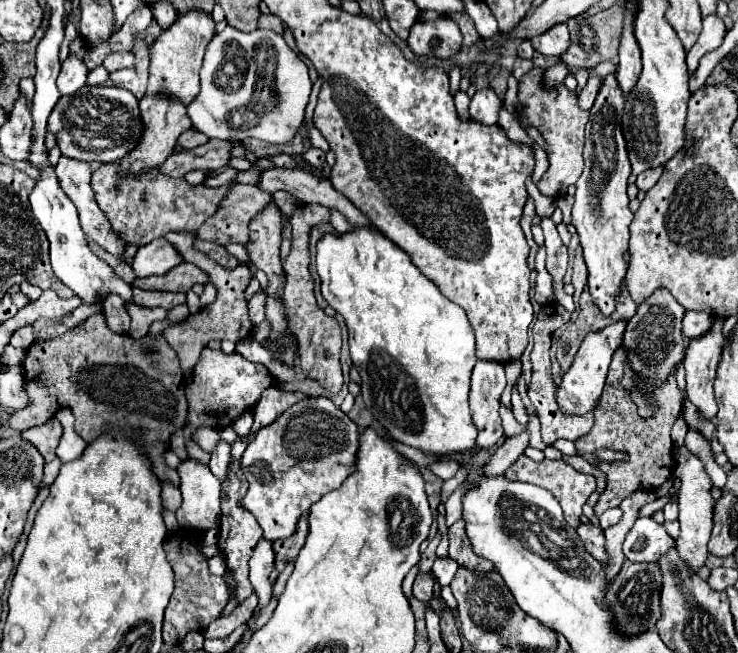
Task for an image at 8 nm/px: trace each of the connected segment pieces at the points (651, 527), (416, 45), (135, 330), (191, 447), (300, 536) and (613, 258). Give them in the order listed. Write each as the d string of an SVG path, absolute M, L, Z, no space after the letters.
M636 519L624 541L624 555L630 561L658 561L670 547L674 539L666 533L664 525L654 519Z
M436 19L432 23L416 23L410 29L408 45L418 57L452 59L462 47L462 33L452 19Z
M128 303L128 313L130 313L130 317L132 317L132 327L130 327L128 335L134 337L134 339L142 339L142 337L148 333L150 325L152 325L154 321L162 321L168 311L162 309L162 307L140 309L140 307Z
M189 440L188 442L191 442L186 444L188 455L193 459L207 464L210 459L210 454L201 449L194 441Z
M304 515L304 517L298 521L296 533L294 533L292 537L272 543L272 545L274 545L274 553L276 553L276 561L274 561L276 571L282 571L290 559L296 559L296 557L298 557L298 551L302 549L304 541L306 541L306 535L308 535L308 519L306 519L306 515Z
M608 75L602 83L602 89L596 97L594 107L590 109L590 121L586 123L586 143L584 143L584 171L576 181L576 195L572 207L572 225L580 237L584 263L588 267L588 291L602 311L602 315L612 315L616 309L616 299L626 277L630 263L628 237L632 211L628 209L628 177L630 161L626 153L626 141L620 129L624 95L618 87L616 75Z

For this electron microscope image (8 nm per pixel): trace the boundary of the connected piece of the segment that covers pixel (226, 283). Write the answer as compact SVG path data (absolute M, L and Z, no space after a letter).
M170 233L170 235L166 235L166 239L178 249L178 253L184 257L184 261L200 267L210 277L210 283L214 283L214 287L218 289L218 297L212 305L202 308L198 313L191 314L182 323L164 329L164 337L168 339L168 343L176 349L176 353L180 357L180 367L184 371L184 377L190 377L192 371L194 371L194 365L198 363L200 353L202 353L202 349L206 347L208 341L230 339L232 343L238 343L238 341L250 337L252 325L250 325L250 319L248 319L244 289L246 289L248 281L252 279L252 271L246 265L238 265L236 269L230 269L230 271L226 267L218 265L206 253L202 253L194 247L194 239L196 239L194 233Z

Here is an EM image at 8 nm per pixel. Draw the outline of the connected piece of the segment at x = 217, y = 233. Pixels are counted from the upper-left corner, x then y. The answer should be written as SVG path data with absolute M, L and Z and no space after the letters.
M236 183L228 197L220 203L218 211L202 223L198 229L198 237L204 241L214 241L218 245L242 243L250 241L248 225L250 221L266 209L272 201L272 195L260 191L256 185Z

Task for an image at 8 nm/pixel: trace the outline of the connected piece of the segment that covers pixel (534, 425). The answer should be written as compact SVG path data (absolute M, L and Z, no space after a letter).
M532 419L529 421L529 433L529 446L544 451L547 446L542 441L541 426L538 419Z

